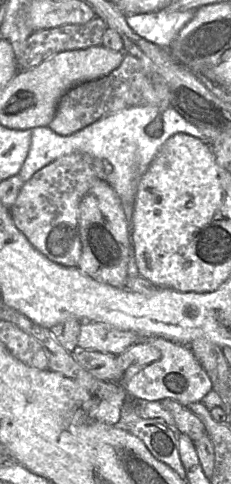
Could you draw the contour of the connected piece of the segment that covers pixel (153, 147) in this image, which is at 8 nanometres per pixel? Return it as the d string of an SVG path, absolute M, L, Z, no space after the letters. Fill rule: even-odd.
M143 105L125 108L108 114L70 135L59 135L48 126L35 127L31 129L29 151L18 175L26 182L50 162L74 152L84 152L93 157L105 159L112 166L107 183L119 196L124 215L129 222L140 178L165 141L176 133L193 136L209 146L212 143L195 125L186 121L171 106L161 108Z

